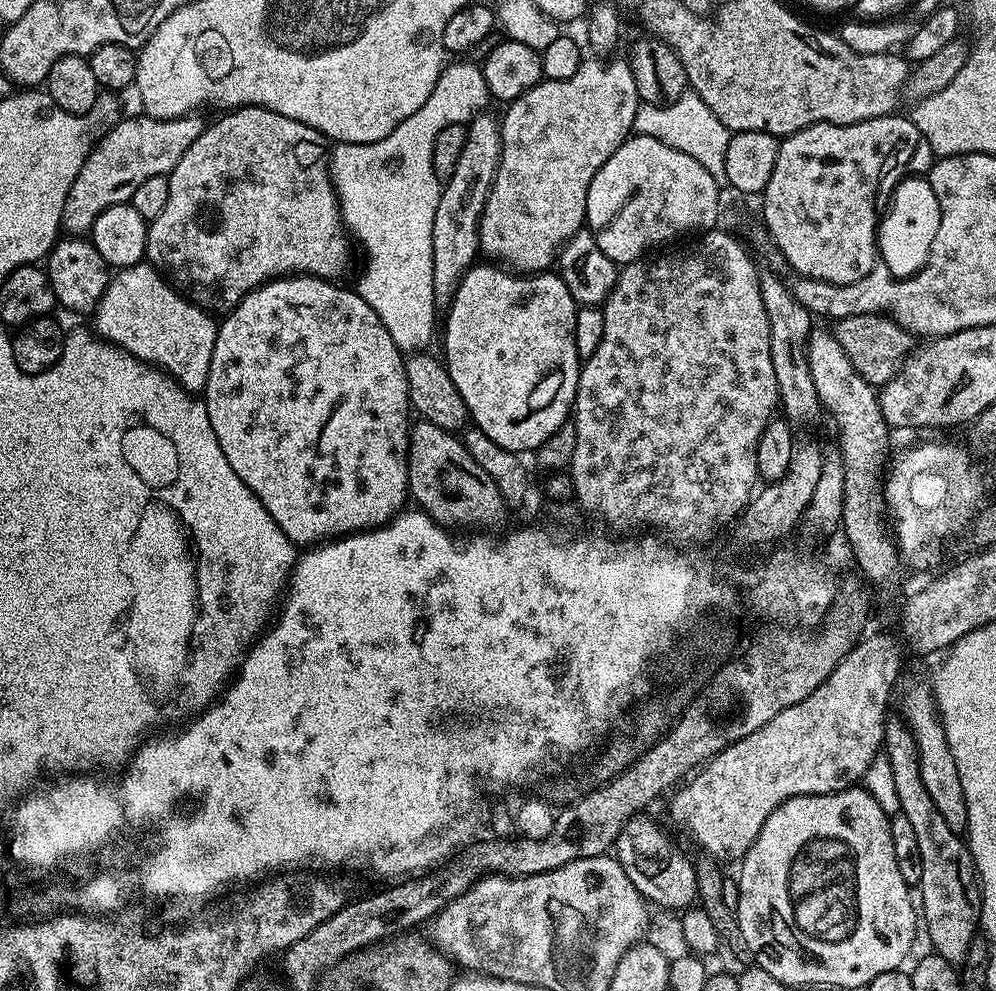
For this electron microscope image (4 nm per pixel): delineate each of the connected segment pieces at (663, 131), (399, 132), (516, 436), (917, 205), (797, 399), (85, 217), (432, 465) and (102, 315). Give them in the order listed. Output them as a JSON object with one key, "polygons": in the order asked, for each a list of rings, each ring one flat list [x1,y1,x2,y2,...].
{"polygons":[[[689,90,683,92,672,104,645,104,634,114,632,132,637,136,658,138,658,142,666,142,666,146,674,146,674,150,682,150,682,154,690,154,714,178,714,182,721,186,727,185,726,178,726,149,724,148,724,133,728,128,718,122,718,114,702,102,702,98]],[[456,58,445,63,440,71,436,85,431,88,430,98,406,118,406,122,389,128,386,138,369,144,337,143,330,152,330,175,332,187,336,190,336,198,340,205,340,219,344,227,358,243,364,247,364,273,360,281,354,284,355,291,378,314,382,326,390,330,390,338,394,338,400,351,411,354,429,346,432,331,438,328,438,311,434,306,434,246,431,239,434,231,434,216,442,189,442,181,434,174,432,159,434,158,434,138,446,130,446,126,455,124,467,125,477,115,483,113,490,104,484,69,479,63,471,64,468,58]],[[476,262,473,264,462,278,461,285,458,286,457,293,454,294,453,302,443,317,444,356,442,355,442,363,447,368,454,386,458,386,458,394,462,394,462,402,466,402,471,423,480,428,482,434,486,434,486,438,498,442,498,446,517,454,531,453,538,446,542,446,542,442,546,442,546,438,550,438,550,434,554,434,554,430,558,430,564,424,569,423,574,412,582,363,578,350,574,346,574,322,576,321,578,305,575,298,570,294,566,282,555,271,517,274,507,267,497,266,492,262,483,263]],[[910,174,896,184,877,225,877,251,885,269,895,279,914,276,929,258,930,246,941,225,941,208,927,177]],[[761,275,762,306,766,306,766,318,770,322,770,358,774,358,774,374,778,378,780,404,783,415,793,425,808,424,816,415,821,415,822,407,818,390,811,378,807,362,806,345,814,327,814,318,806,311,802,302,794,298,791,287,783,284,776,276]],[[139,114,129,120,120,120,104,137,95,141,94,147,84,158,74,186,62,210,62,228,68,234,91,233,92,224,110,206,131,201,134,190,146,182,146,178,167,176,178,166,178,158,190,150,190,145,206,127,200,114,181,114,178,118,156,120,153,116]],[[423,418,408,433,408,491,423,511,449,530,456,530,459,524,488,524,506,507,494,478,470,458,463,439]],[[141,262,133,268,119,269,109,279,106,290,96,307,94,319,96,319,94,332,99,339,115,344,117,348,124,348,134,358,144,360,147,364,167,372,187,392,203,393,210,374,210,358,214,354,217,321,203,308,177,291,151,263]]]}

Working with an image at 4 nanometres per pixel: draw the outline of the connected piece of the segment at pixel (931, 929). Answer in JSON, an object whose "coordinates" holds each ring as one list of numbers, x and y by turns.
{"coordinates":[[889,719,884,726,883,755,888,755,888,768,890,773,890,784,892,780,892,792,900,799,899,815,909,820,914,834,918,834,918,851,922,854,922,878,918,885,920,900,918,896,918,908,922,913,922,924,928,927,928,940,933,944,935,955,946,958,953,962,961,962,968,956,972,948,972,939,978,936,978,925,980,922,980,890,978,877,972,862,972,852,968,848,965,837,959,832,950,830,946,818,938,810,922,782,922,774,918,770,918,746,910,734,908,725,903,719]]}

